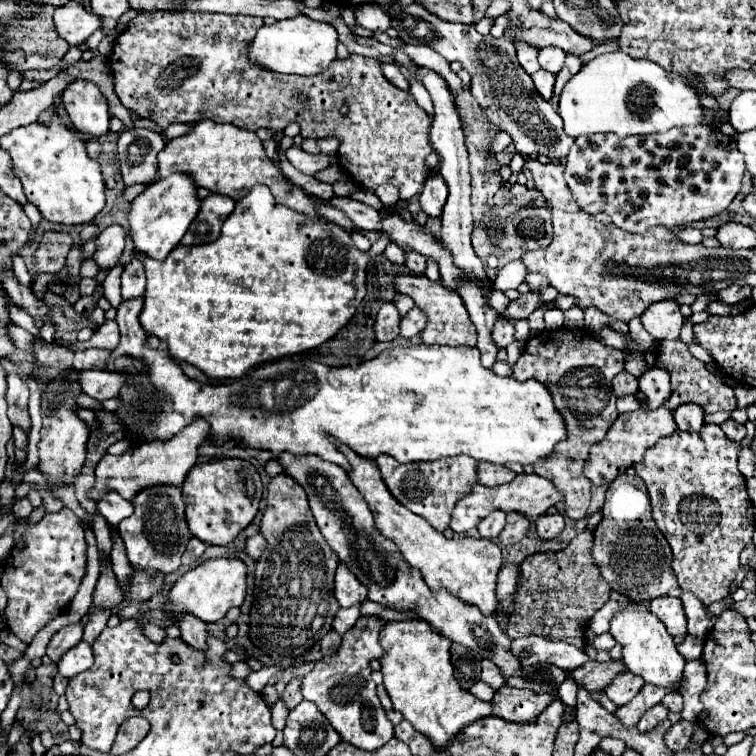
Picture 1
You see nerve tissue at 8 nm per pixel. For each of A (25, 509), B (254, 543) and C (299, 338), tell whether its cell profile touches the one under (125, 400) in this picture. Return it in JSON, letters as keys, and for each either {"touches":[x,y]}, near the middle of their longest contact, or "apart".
{"A":"apart","B":"apart","C":{"touches":[263,364]}}

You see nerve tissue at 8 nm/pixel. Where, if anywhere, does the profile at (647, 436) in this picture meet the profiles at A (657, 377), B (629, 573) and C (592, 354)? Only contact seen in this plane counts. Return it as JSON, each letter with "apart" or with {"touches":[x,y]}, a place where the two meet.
{"A":{"touches":[651,408]},"B":{"touches":[616,479]},"C":{"touches":[590,450]}}

